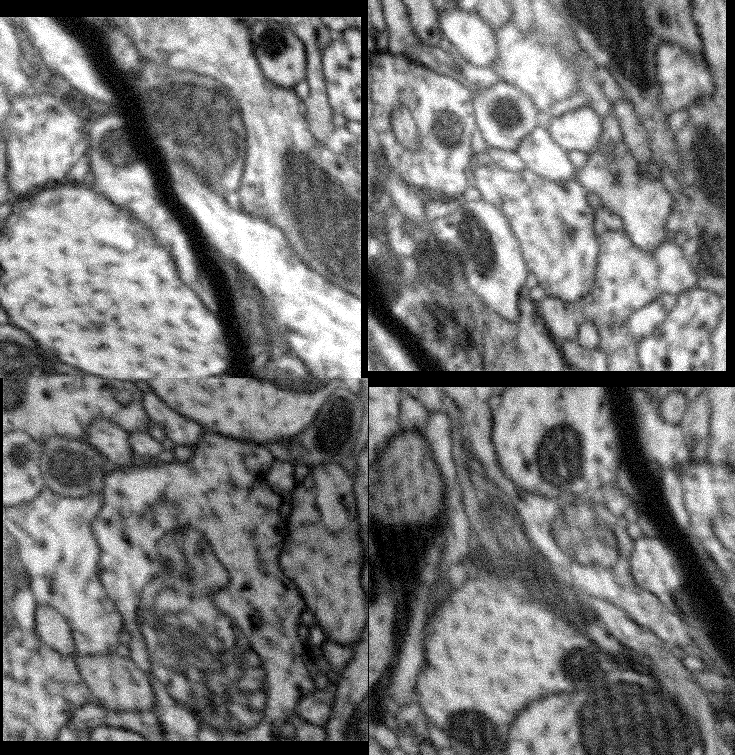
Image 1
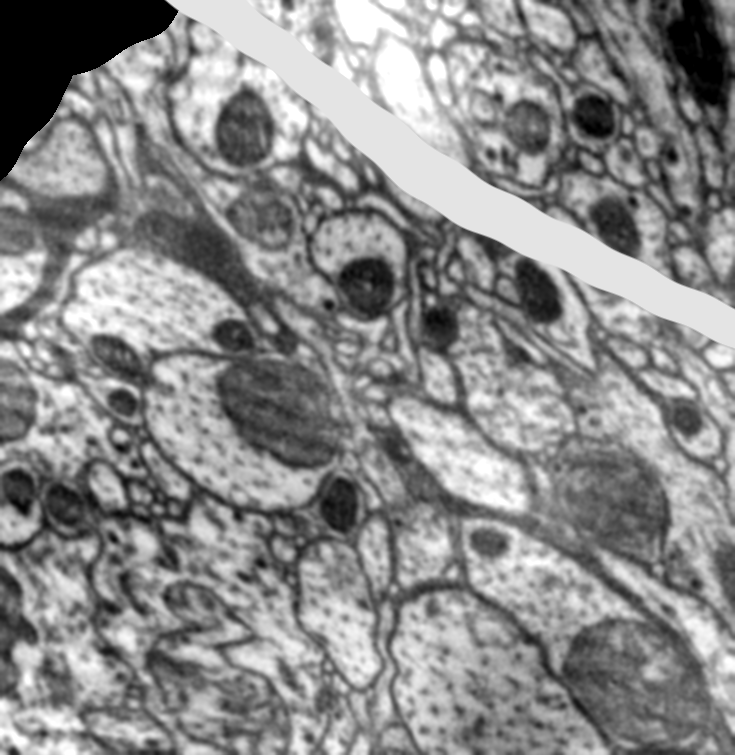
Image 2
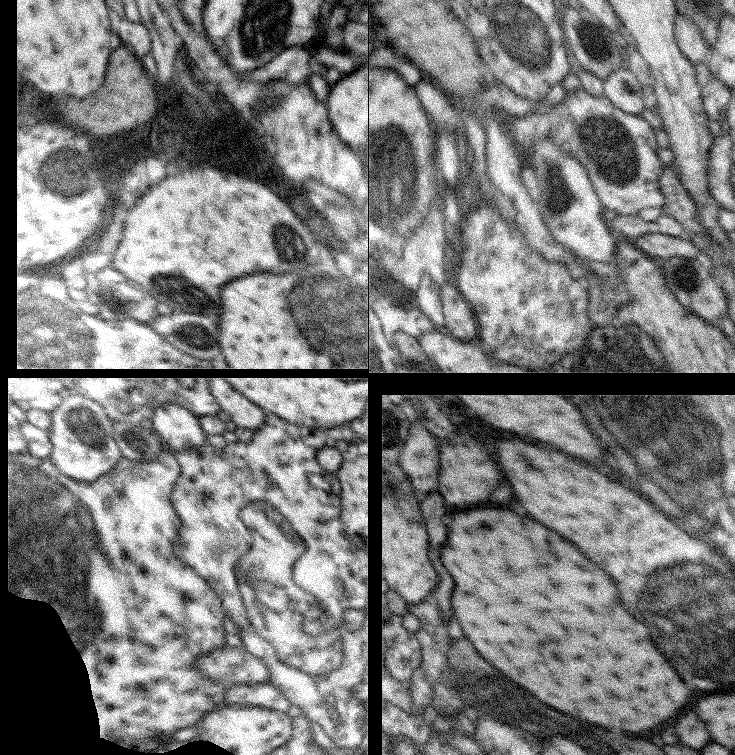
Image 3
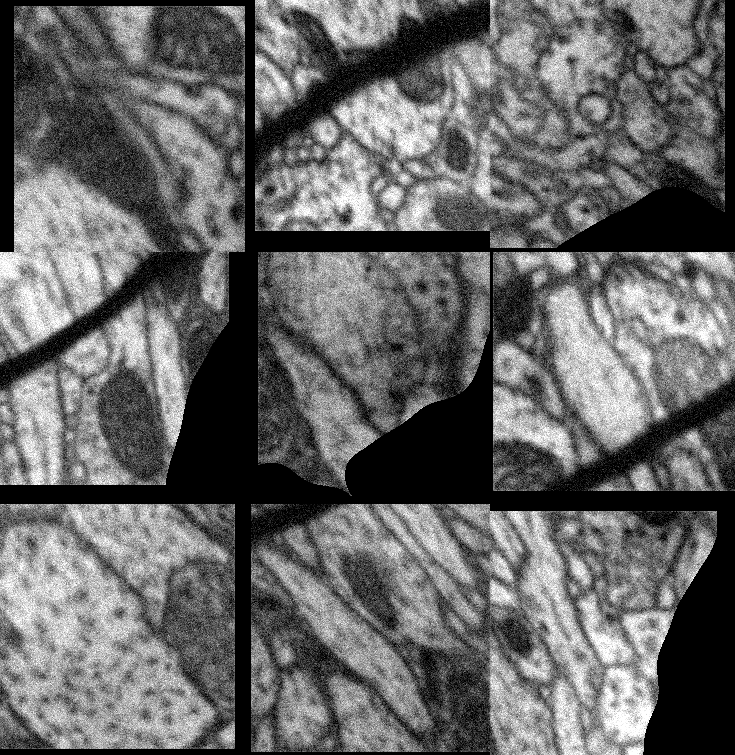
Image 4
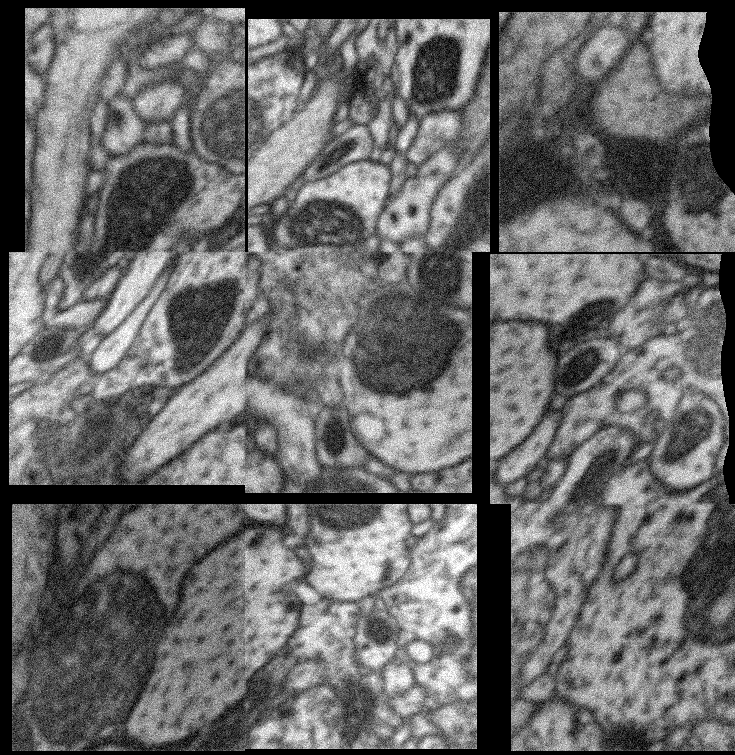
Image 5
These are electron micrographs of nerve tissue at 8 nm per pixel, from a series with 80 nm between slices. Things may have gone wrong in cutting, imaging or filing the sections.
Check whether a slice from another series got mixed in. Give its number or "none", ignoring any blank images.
none

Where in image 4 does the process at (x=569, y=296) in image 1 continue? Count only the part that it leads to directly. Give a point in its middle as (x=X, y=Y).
(x=734, y=434)

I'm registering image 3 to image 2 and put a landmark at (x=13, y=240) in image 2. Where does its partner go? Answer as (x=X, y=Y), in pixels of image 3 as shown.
(x=63, y=183)

